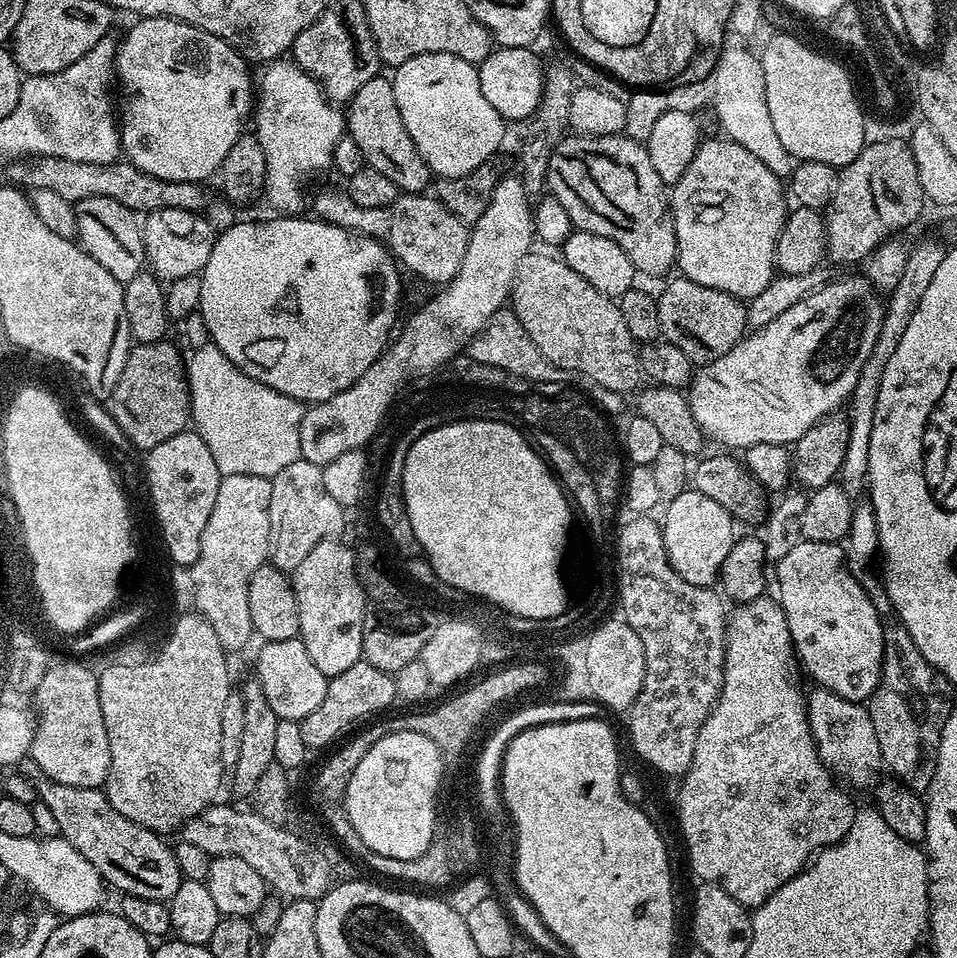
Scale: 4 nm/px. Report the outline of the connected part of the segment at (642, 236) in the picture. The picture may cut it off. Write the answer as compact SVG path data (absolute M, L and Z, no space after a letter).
M565 135L549 160L547 191L570 214L573 229L602 234L626 250L637 273L660 276L676 264L670 196L641 141L619 136Z

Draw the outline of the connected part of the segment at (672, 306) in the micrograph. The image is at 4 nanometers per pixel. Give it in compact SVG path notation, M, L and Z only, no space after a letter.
M675 278L658 292L660 335L673 344L696 366L713 364L740 340L748 325L748 309L736 297L722 290L702 286L693 280Z

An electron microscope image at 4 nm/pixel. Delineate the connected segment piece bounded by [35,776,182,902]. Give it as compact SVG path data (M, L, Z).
M47 776L44 784L35 784L39 803L41 805L44 803L45 810L56 819L56 828L60 831L57 833L66 842L70 842L70 846L74 846L74 850L78 850L78 854L82 854L82 858L86 858L86 862L90 862L96 867L96 872L105 885L112 887L113 884L118 890L117 893L125 896L171 901L172 895L178 890L182 879L173 845L171 843L168 845L164 841L167 839L161 833L153 832L151 828L118 814L118 810L114 810L114 806L110 806L107 795L100 788L66 786L57 780L48 784L50 779Z

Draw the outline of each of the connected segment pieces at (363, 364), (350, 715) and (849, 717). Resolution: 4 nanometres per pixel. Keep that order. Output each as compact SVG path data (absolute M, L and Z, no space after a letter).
M319 218L276 219L280 220L260 220L257 224L236 222L231 228L217 235L216 244L200 276L202 298L198 310L202 318L206 318L211 343L215 344L218 350L222 350L222 354L226 354L226 358L230 358L230 362L234 362L234 366L242 369L247 376L301 402L329 400L334 394L346 390L351 384L355 384L358 378L362 378L364 371L385 351L390 340L388 331L396 320L396 303L400 300L400 276L396 273L398 264L392 253L379 240L371 240L368 236L350 232L347 228L326 224Z
M361 658L357 664L350 666L350 670L342 670L342 674L329 679L326 698L322 698L318 710L314 710L314 714L299 721L302 740L312 750L324 748L327 744L335 745L349 730L355 729L361 722L372 718L367 718L367 716L372 716L375 712L385 711L384 713L387 713L389 711L387 708L392 703L397 703L397 700L395 679L389 673L378 670L367 660Z
M816 686L813 689L807 693L805 704L808 725L815 738L820 760L827 765L829 771L836 774L842 772L852 785L866 786L870 783L870 786L884 763L867 707L859 701L844 699L825 688Z

